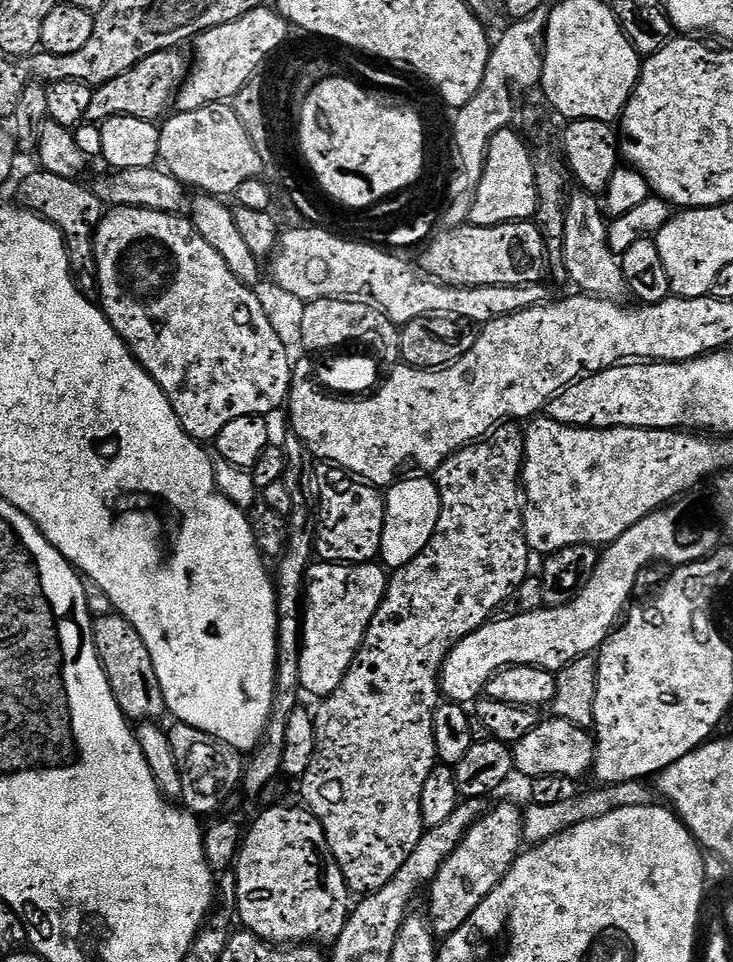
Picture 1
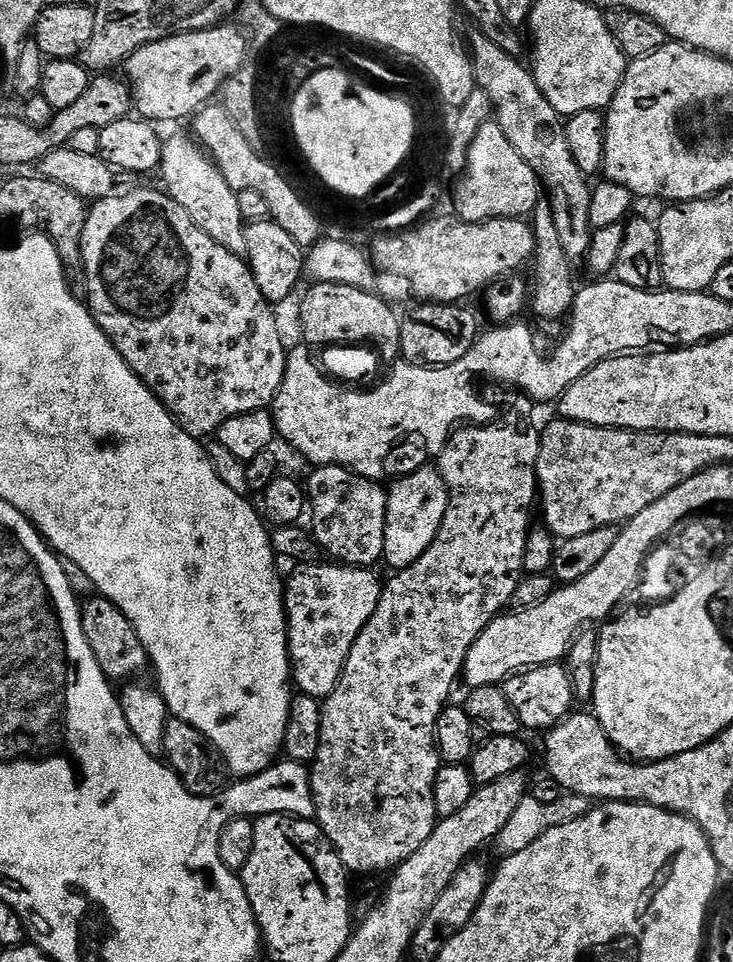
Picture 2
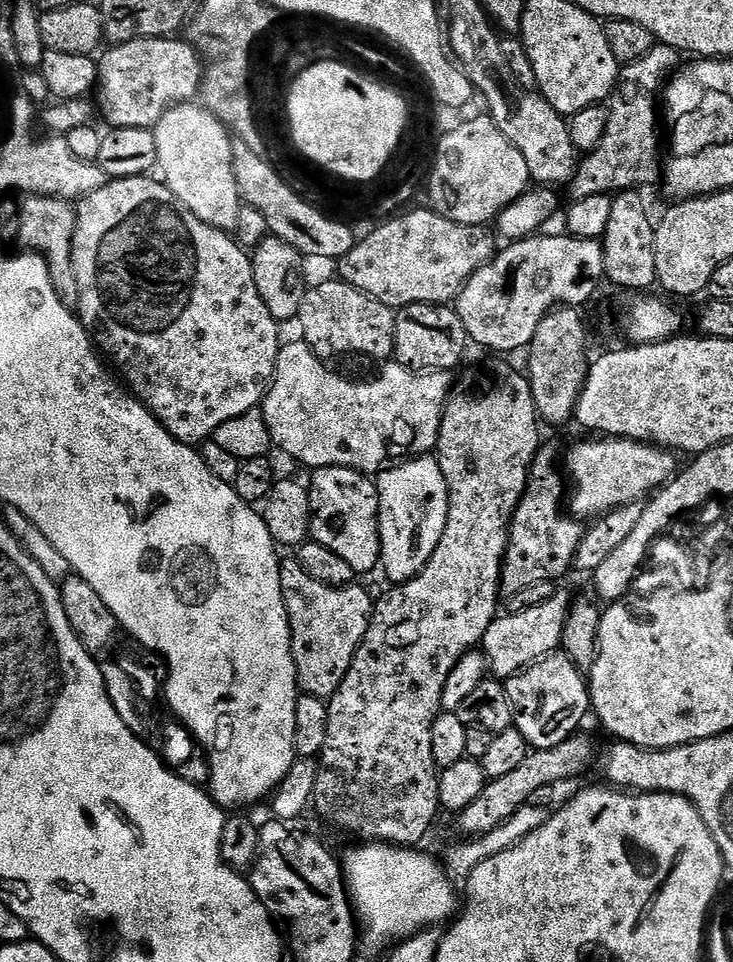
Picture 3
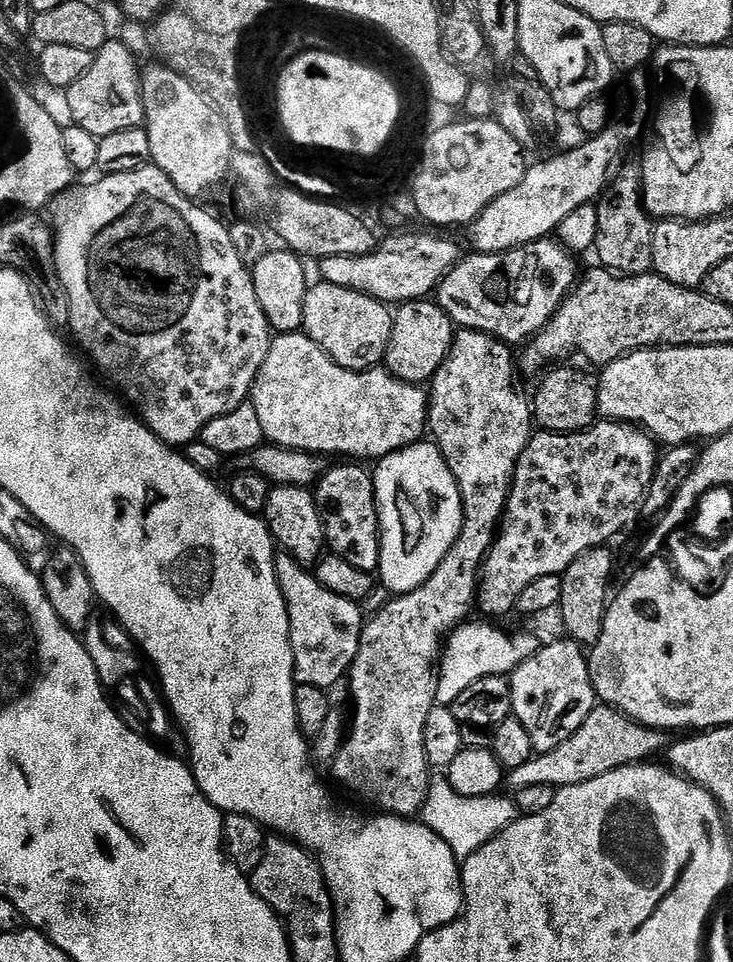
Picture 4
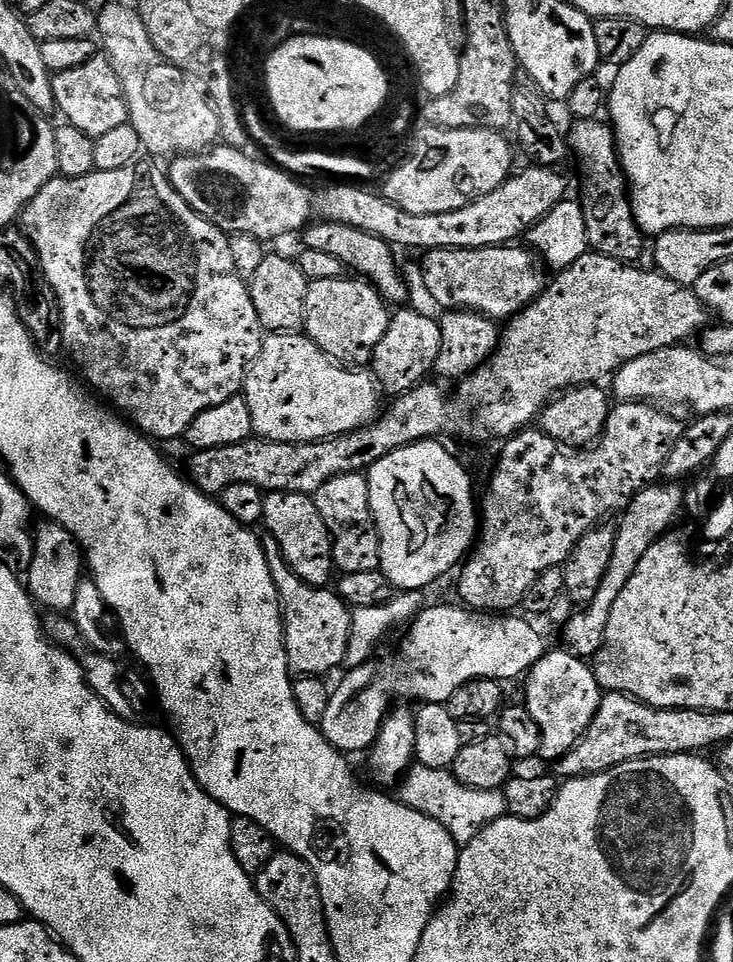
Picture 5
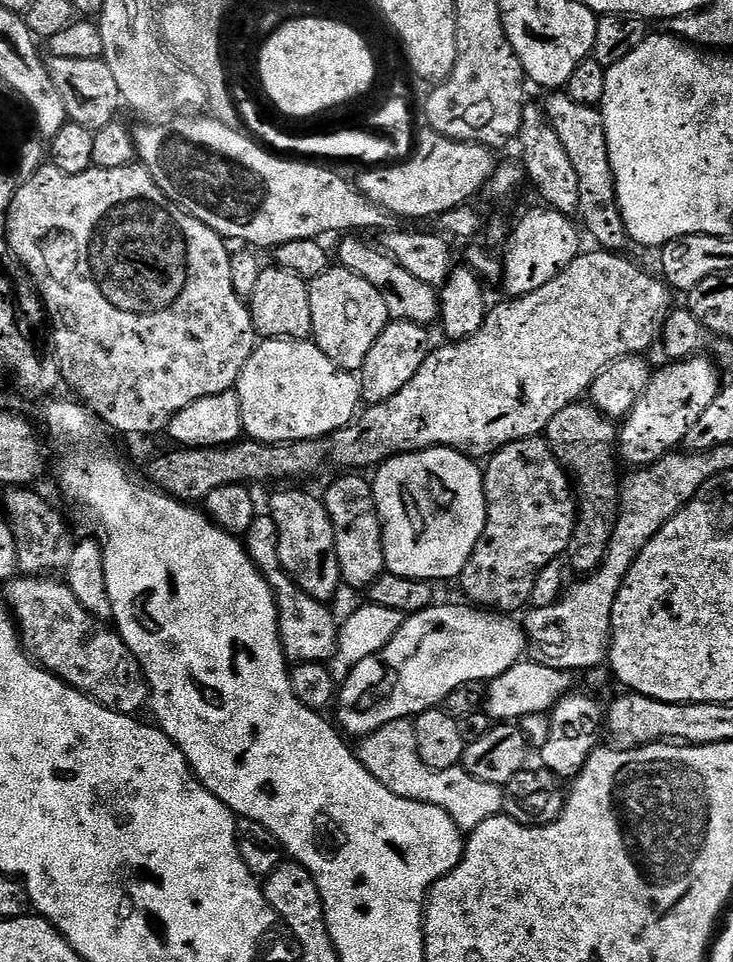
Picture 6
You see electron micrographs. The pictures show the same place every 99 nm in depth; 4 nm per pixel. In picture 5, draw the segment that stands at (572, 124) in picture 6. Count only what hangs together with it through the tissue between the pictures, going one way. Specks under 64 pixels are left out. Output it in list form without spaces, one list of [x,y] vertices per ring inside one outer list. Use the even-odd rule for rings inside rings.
[[[576,120],[570,131],[570,148],[584,167],[584,217],[591,251],[623,264],[636,264],[644,252],[646,233],[634,218],[632,194],[616,151],[615,131],[604,120]]]

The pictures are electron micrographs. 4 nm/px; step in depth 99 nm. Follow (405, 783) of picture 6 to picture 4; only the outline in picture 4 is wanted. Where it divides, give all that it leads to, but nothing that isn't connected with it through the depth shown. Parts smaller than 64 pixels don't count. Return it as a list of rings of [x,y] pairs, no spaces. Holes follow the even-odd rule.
[[[447,778],[433,779],[428,785],[428,797],[424,800],[422,822],[434,830],[434,834],[438,834],[438,838],[442,838],[450,850],[454,850],[457,858],[466,858],[505,832],[518,819],[515,799],[511,795],[502,795],[467,797],[458,794]]]

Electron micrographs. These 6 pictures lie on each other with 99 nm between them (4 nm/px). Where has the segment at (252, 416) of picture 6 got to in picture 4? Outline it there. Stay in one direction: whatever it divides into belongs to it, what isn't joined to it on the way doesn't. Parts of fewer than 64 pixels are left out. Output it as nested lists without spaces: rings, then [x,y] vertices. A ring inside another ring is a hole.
[[[298,331],[273,335],[266,362],[262,362],[252,387],[250,403],[254,410],[258,410],[258,422],[262,422],[264,439],[269,444],[314,452],[325,458],[340,455],[340,458],[376,462],[399,448],[417,443],[423,437],[420,435],[425,435],[429,399],[429,393],[421,385],[399,380],[387,367],[377,366],[369,368],[367,372],[352,372],[349,368],[338,366],[310,337]]]

